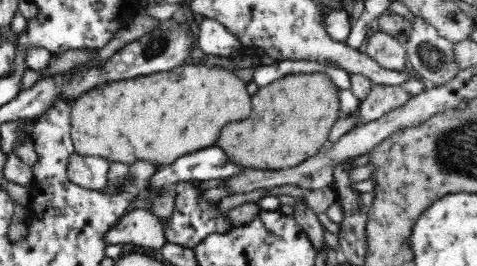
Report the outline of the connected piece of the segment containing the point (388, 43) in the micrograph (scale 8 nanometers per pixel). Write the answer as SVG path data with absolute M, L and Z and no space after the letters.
M382 31L369 36L366 53L387 70L408 70L406 52L405 44Z

